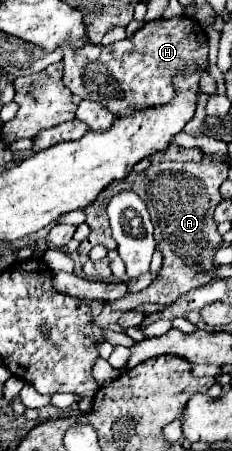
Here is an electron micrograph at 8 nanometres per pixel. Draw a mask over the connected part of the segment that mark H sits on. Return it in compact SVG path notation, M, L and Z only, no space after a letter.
M178 16L178 18L170 18L170 20L160 18L160 20L146 22L146 26L142 26L134 36L114 42L110 46L88 42L80 50L72 50L70 46L62 46L62 50L64 50L64 60L62 60L64 62L64 84L68 86L68 90L72 94L80 96L82 100L88 98L88 100L100 102L104 108L108 108L118 118L132 116L134 112L168 104L168 100L172 100L176 96L174 78L178 74L192 76L192 72L200 72L200 92L206 92L206 94L216 92L216 82L206 72L208 70L206 32L202 30L202 26L196 20L192 20L188 16Z

